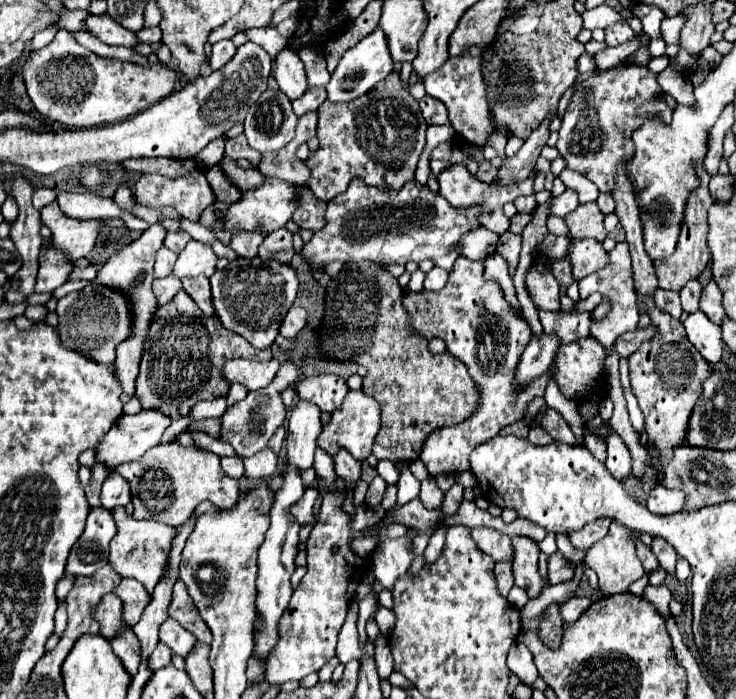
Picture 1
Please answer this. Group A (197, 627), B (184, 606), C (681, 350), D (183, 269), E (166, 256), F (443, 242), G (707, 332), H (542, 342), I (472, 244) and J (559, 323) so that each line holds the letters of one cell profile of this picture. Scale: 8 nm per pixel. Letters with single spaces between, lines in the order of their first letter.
A B
C
D
E
F
G
H
I
J

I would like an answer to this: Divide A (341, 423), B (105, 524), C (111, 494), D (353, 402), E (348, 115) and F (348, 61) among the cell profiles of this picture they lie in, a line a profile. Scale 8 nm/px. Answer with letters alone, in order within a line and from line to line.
A D
B
C
E
F

